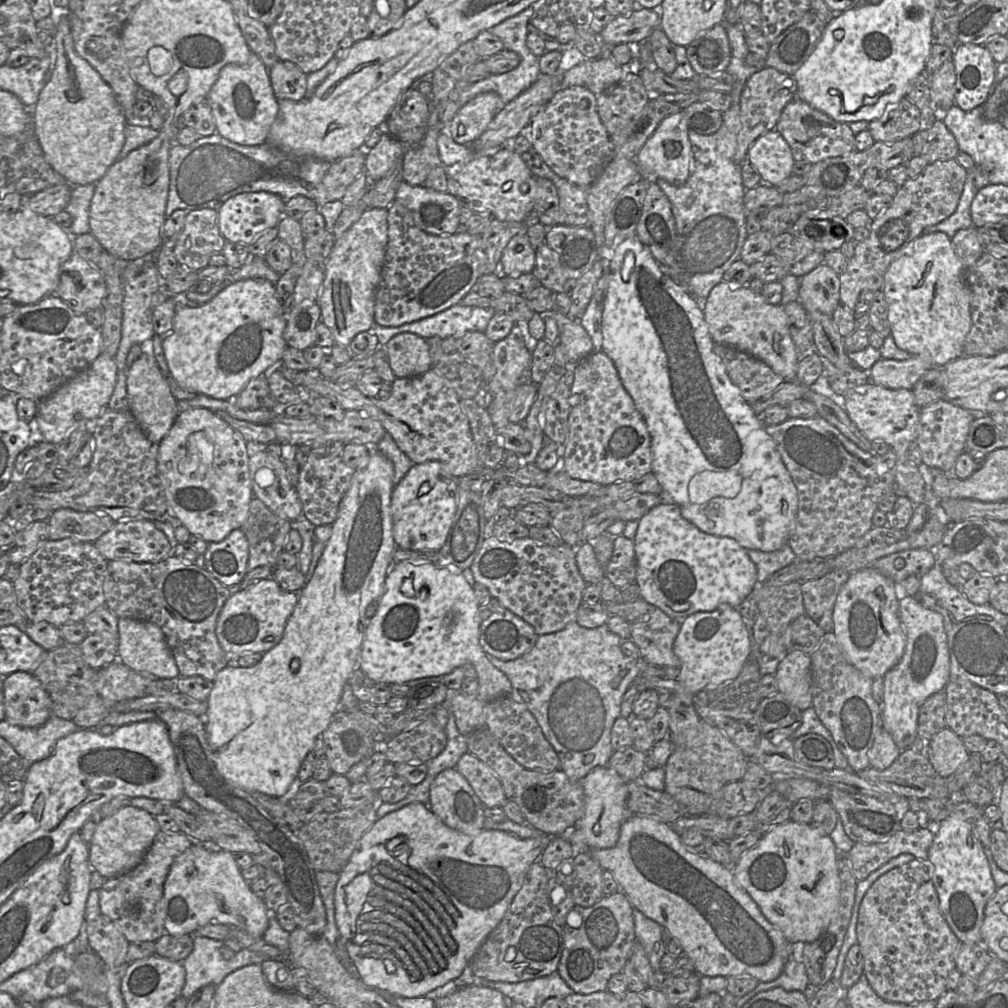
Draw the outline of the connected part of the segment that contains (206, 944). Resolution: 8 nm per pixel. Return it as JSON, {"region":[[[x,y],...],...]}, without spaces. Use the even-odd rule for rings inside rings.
{"region":[[[193,935],[193,943],[191,953],[180,962],[186,973],[181,996],[187,999],[208,984],[217,987],[228,974],[239,968],[275,959],[244,948],[232,959],[227,960],[222,957],[220,952],[223,946],[227,946],[223,940]]]}

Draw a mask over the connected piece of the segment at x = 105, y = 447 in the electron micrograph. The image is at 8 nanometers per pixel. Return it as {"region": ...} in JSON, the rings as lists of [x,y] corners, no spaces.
{"region":[[[126,367],[125,370],[118,370],[113,394],[100,416],[95,420],[95,431],[93,433],[95,451],[88,466],[87,475],[67,490],[51,492],[25,488],[19,493],[19,498],[16,502],[25,502],[31,507],[48,510],[50,512],[60,508],[70,508],[75,511],[106,514],[115,522],[144,518],[151,522],[170,522],[174,528],[181,525],[179,520],[172,515],[169,509],[158,476],[157,456],[159,445],[146,437],[130,410],[127,394],[128,371],[128,367]]]}

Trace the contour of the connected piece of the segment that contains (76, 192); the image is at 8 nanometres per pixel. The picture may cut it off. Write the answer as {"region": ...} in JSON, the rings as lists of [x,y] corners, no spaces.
{"region":[[[93,183],[72,188],[70,201],[64,211],[68,212],[73,219],[70,231],[76,236],[90,231],[90,204],[95,188],[96,185]]]}

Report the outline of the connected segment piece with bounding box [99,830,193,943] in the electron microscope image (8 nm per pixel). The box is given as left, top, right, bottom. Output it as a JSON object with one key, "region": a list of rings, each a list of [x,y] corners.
{"region":[[[160,830],[139,865],[129,872],[107,879],[99,889],[101,913],[113,921],[129,943],[155,942],[165,934],[164,882],[175,859],[192,844],[193,840],[180,831]]]}

